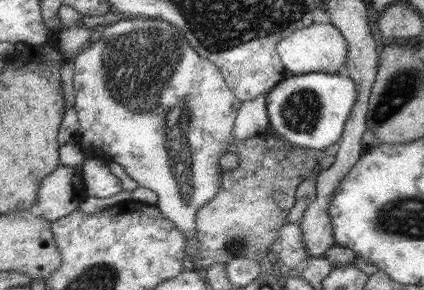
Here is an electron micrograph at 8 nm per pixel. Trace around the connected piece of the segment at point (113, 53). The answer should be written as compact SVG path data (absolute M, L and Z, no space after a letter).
M125 17L111 26L107 26L97 42L85 49L75 58L74 86L76 92L76 110L81 120L81 129L77 132L74 141L81 146L82 153L87 159L98 159L105 163L121 165L127 175L138 183L141 188L149 188L157 194L156 207L167 217L167 220L174 221L174 224L187 236L187 256L197 253L198 243L196 242L196 230L198 226L198 212L201 207L215 199L215 195L221 191L223 186L223 170L220 168L219 160L228 152L233 141L232 131L238 117L238 111L242 104L234 96L234 90L227 84L223 72L219 72L218 65L214 61L202 57L195 48L189 46L186 34L169 21L163 19L129 18Z

